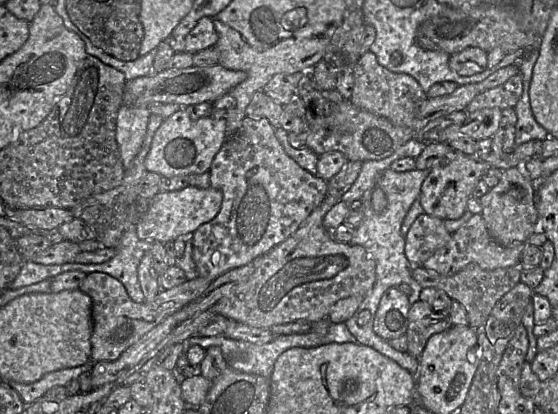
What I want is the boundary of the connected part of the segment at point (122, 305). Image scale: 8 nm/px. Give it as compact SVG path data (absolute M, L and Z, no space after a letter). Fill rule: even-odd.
M88 273L79 290L89 295L93 300L91 362L118 359L126 349L164 319L199 297L211 282L211 280L198 276L172 289L161 290L151 302L136 303L129 297L124 285L118 279L107 273Z

